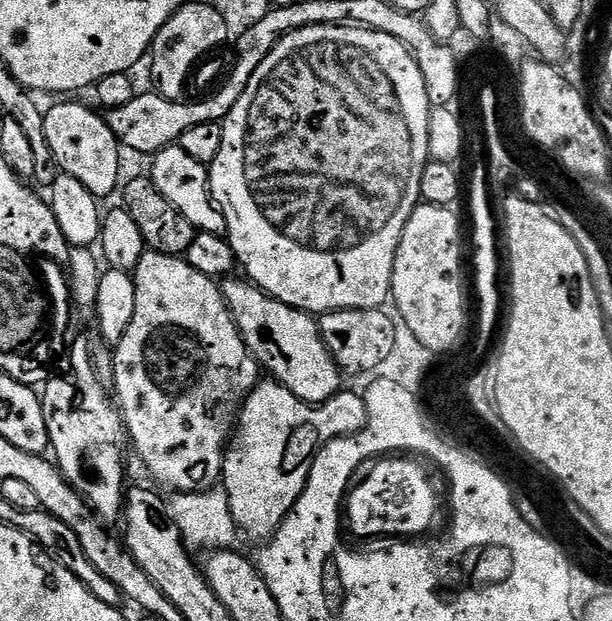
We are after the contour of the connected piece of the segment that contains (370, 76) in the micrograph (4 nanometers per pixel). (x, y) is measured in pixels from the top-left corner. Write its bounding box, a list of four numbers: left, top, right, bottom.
[208,25,433,315]

